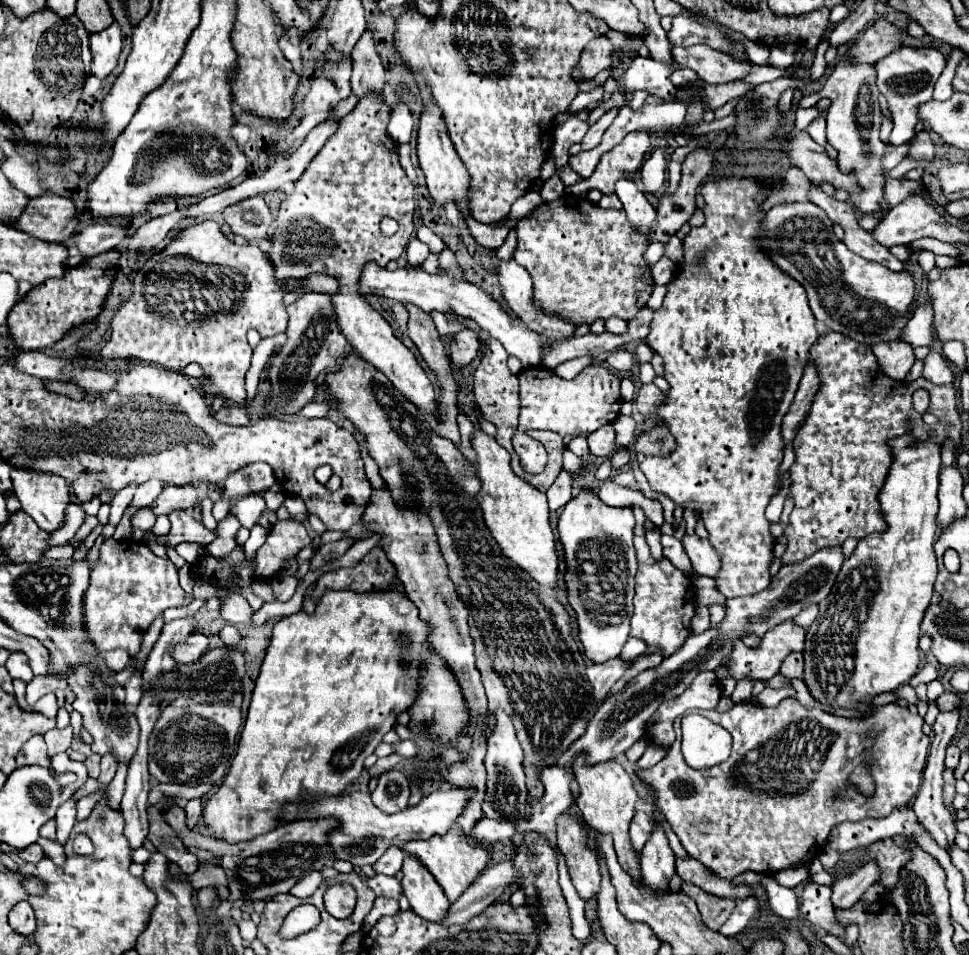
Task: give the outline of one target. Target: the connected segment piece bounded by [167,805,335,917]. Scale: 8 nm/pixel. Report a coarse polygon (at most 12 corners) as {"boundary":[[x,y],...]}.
{"boundary":[[179,805],[167,823],[199,861],[225,869],[229,899],[289,893],[331,867],[335,821],[293,821],[251,841],[201,837]]}

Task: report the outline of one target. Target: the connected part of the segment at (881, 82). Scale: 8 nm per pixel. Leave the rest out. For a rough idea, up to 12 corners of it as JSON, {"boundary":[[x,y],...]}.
{"boundary":[[901,47],[875,63],[893,113],[891,145],[915,137],[915,105],[945,69],[937,49]]}

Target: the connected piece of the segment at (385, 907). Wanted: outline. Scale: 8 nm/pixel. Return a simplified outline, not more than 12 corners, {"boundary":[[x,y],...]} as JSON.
{"boundary":[[377,897],[365,917],[363,933],[369,933],[383,915],[399,913],[397,901]]}

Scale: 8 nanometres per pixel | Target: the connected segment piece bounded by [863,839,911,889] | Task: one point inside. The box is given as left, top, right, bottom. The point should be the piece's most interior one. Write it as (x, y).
(891, 858)

